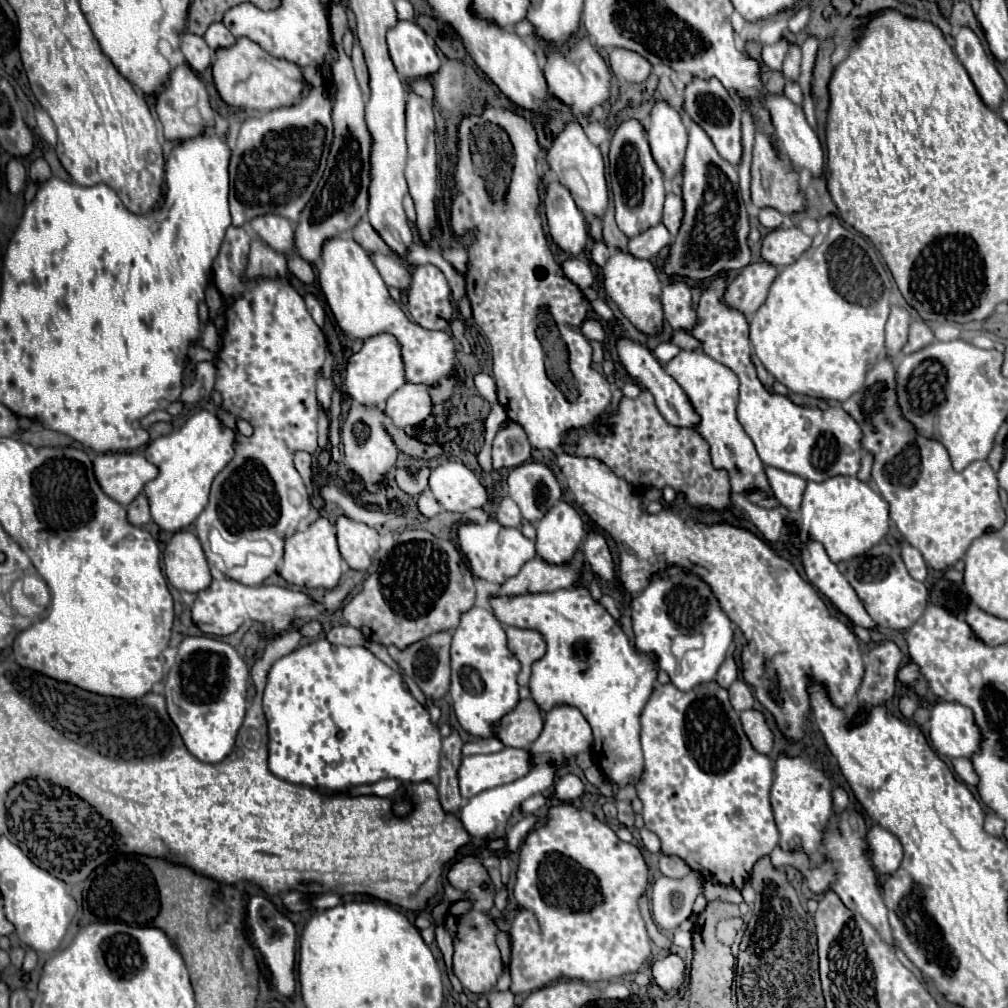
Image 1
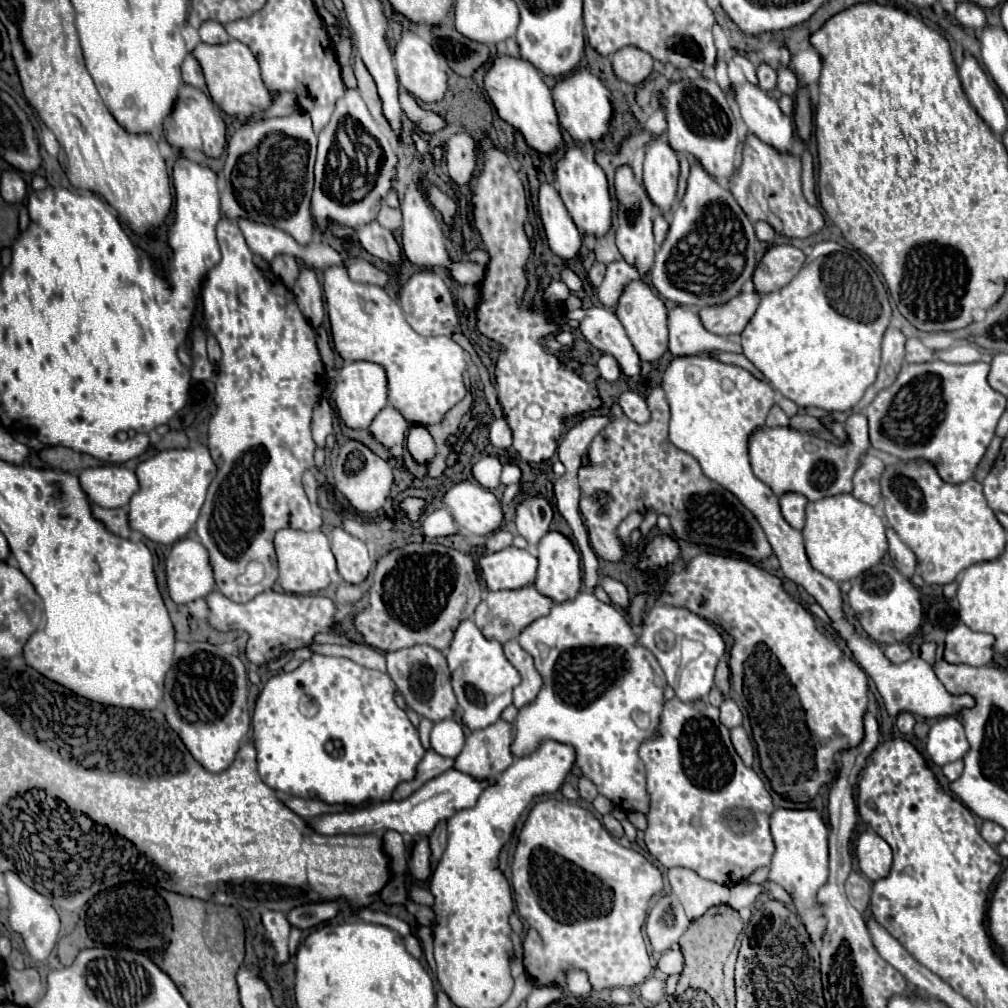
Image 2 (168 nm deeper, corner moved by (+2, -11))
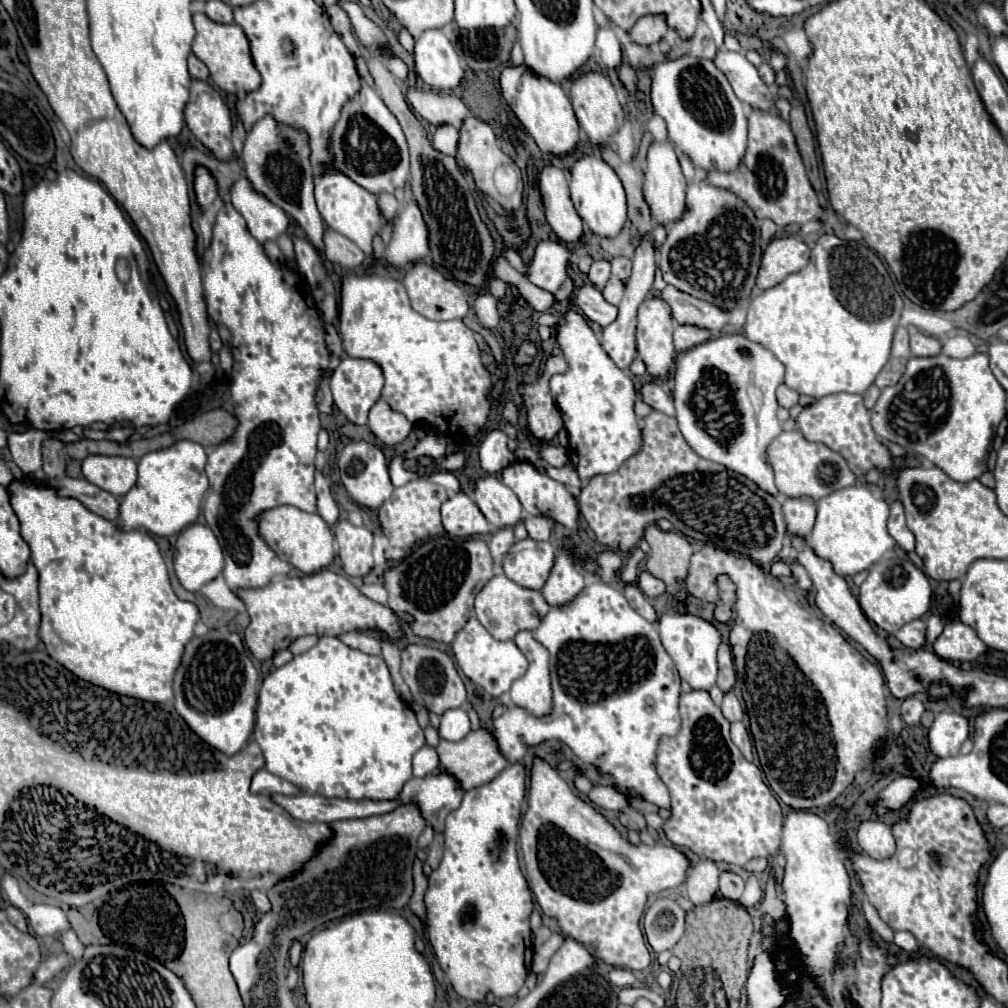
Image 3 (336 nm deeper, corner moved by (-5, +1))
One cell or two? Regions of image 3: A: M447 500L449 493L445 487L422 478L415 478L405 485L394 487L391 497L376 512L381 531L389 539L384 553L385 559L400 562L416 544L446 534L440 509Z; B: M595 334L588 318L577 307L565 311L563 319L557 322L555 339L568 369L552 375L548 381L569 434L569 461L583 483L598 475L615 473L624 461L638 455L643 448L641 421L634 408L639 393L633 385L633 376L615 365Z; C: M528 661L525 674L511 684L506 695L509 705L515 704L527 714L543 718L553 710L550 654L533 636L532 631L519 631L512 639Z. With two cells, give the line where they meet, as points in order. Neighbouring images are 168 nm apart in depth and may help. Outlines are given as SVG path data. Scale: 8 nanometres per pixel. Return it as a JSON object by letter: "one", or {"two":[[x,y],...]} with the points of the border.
{"A":"one","B":"one","C":"one"}

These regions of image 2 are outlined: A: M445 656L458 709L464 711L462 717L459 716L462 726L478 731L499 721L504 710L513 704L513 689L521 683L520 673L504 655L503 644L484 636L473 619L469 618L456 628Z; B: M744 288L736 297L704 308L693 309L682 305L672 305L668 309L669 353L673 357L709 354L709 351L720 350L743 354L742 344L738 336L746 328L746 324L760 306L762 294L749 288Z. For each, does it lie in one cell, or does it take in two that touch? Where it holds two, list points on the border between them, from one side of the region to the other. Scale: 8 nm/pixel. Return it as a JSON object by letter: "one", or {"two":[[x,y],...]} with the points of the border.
{"A":"one","B":{"two":[[698,309],[699,318],[706,329],[716,334],[737,337]]}}

